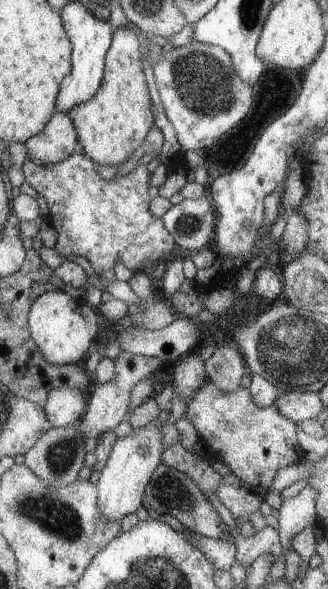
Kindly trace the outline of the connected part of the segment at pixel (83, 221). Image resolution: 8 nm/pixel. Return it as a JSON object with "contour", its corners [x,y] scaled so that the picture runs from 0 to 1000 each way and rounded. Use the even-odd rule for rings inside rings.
{"contour":[[[256,258],[250,260],[223,260],[220,265],[168,280],[131,280],[85,272],[64,285],[76,307],[140,338],[149,360],[137,370],[177,394],[174,411],[159,426],[174,428],[186,436],[253,447],[290,472],[308,470],[308,463],[320,458],[341,458],[360,441],[415,462],[421,458],[457,462],[479,447],[497,443],[500,436],[530,424],[534,414],[497,374],[454,358],[460,338],[451,319],[457,319],[460,294],[451,292],[445,280],[421,278],[381,299],[317,306],[287,289],[293,275],[268,268]]]}

